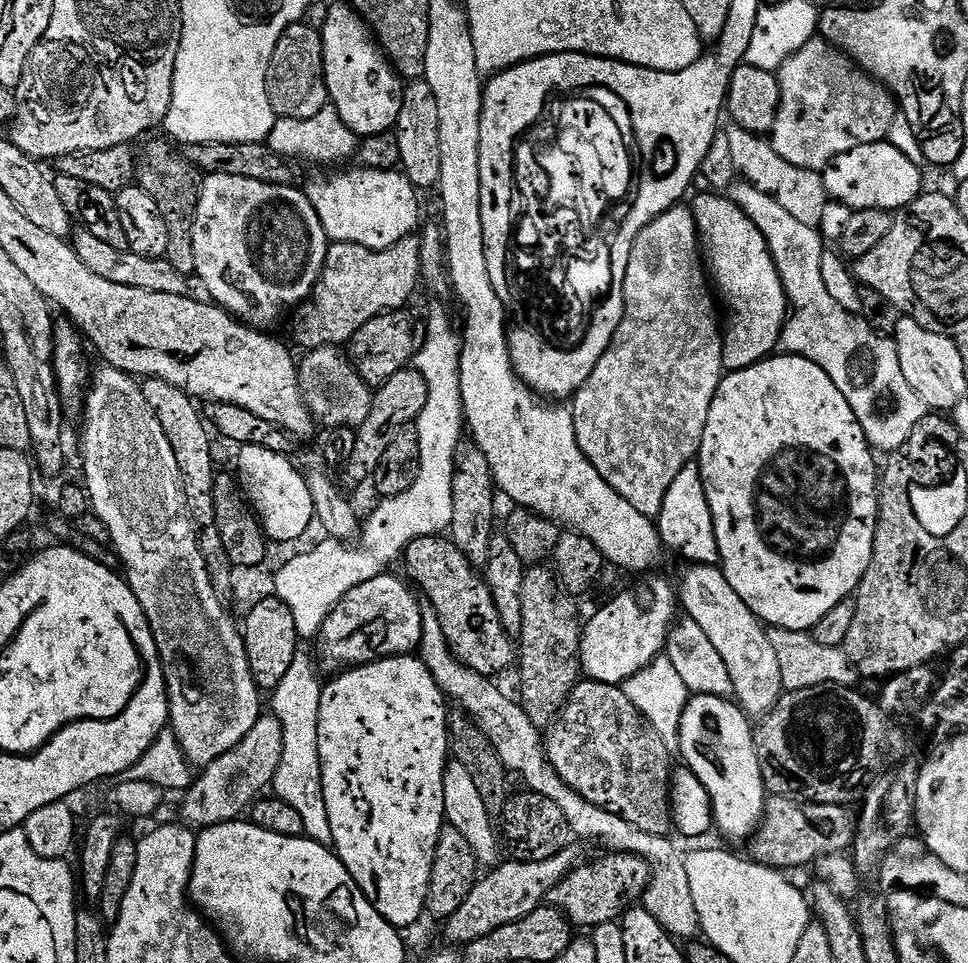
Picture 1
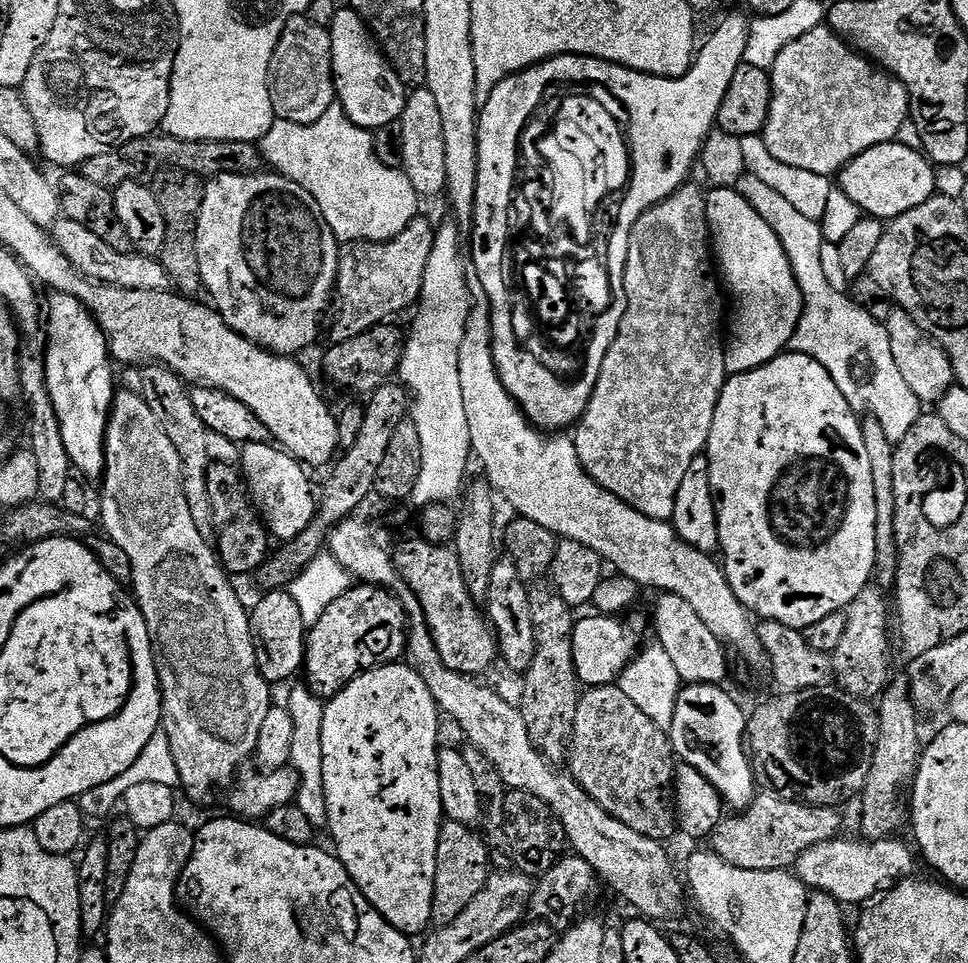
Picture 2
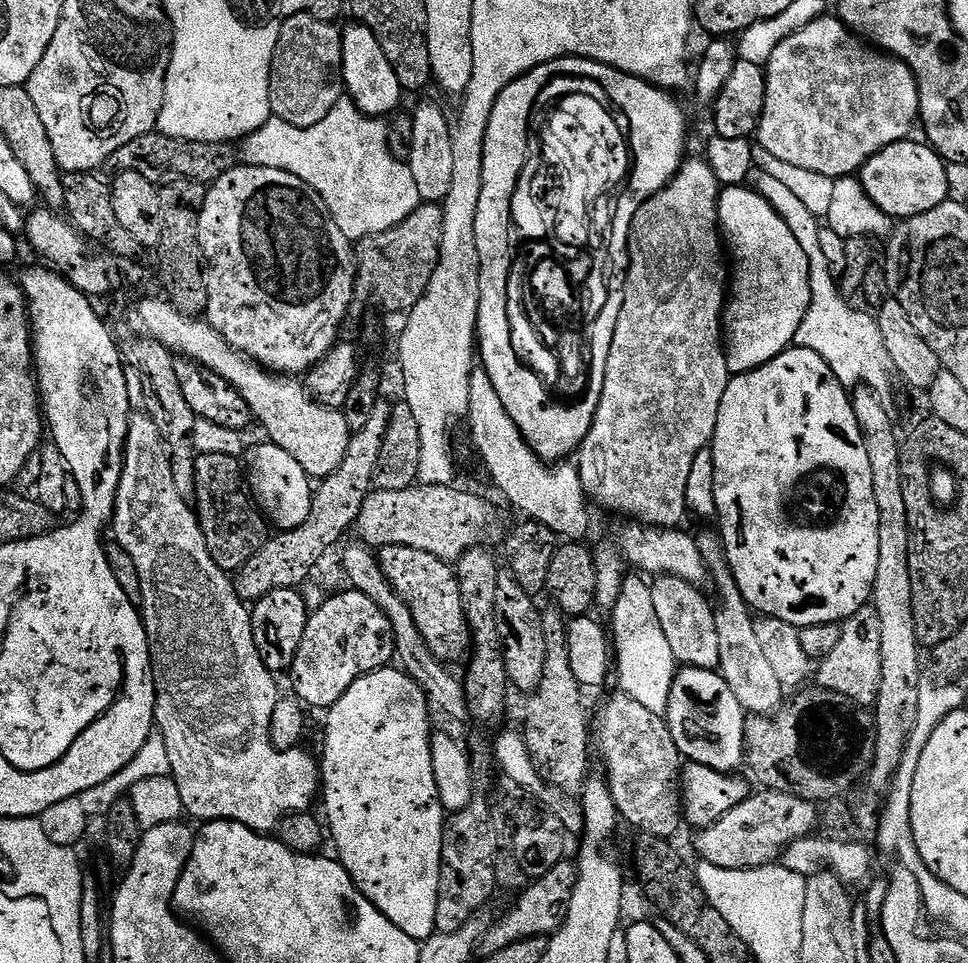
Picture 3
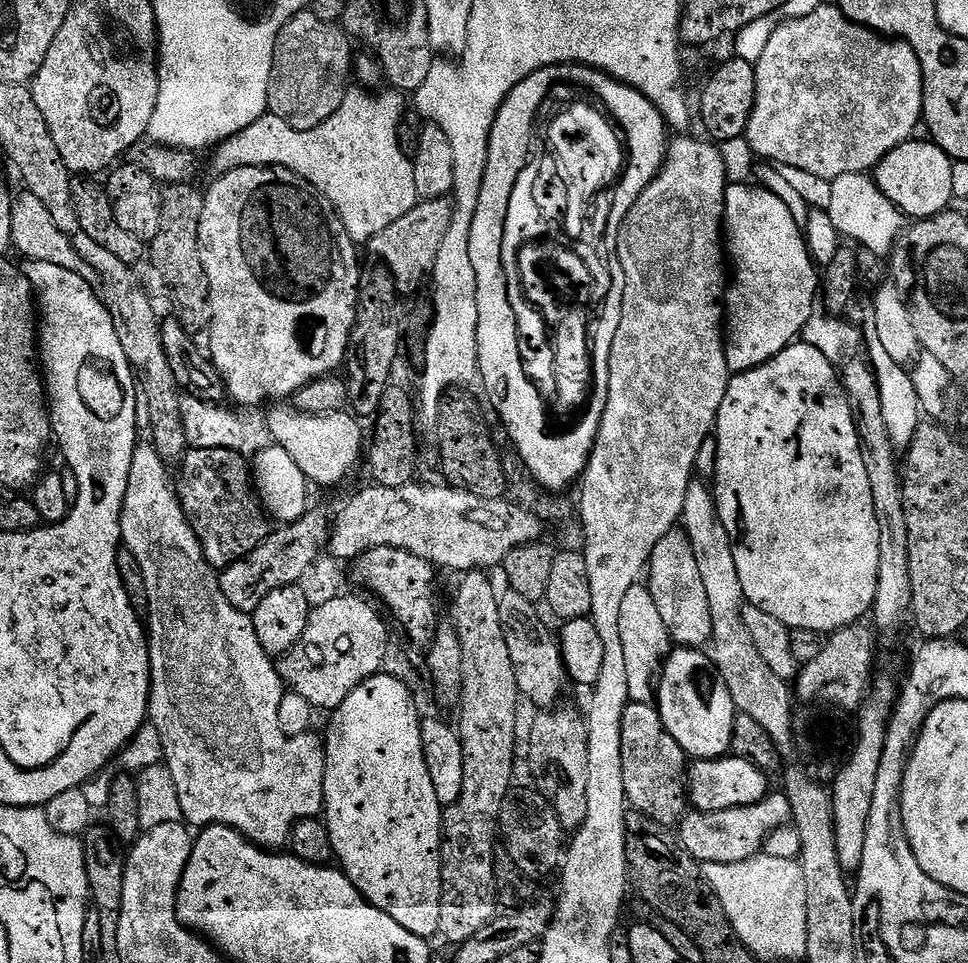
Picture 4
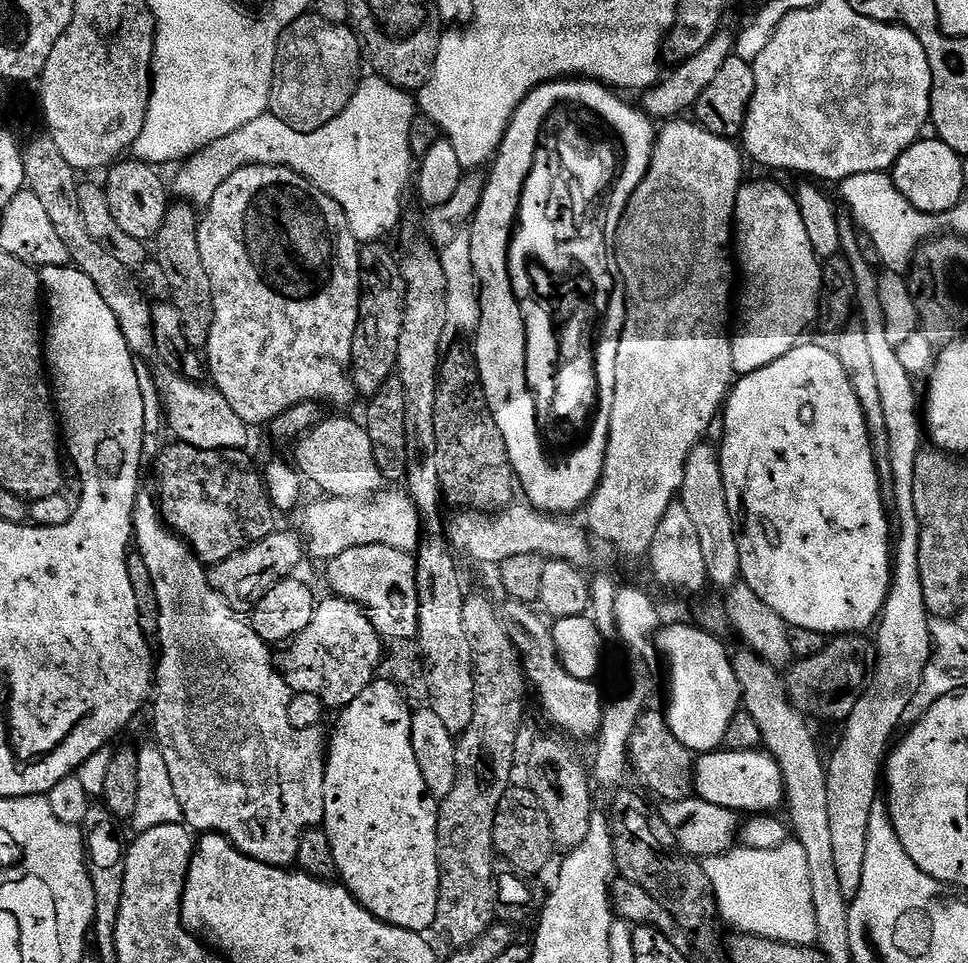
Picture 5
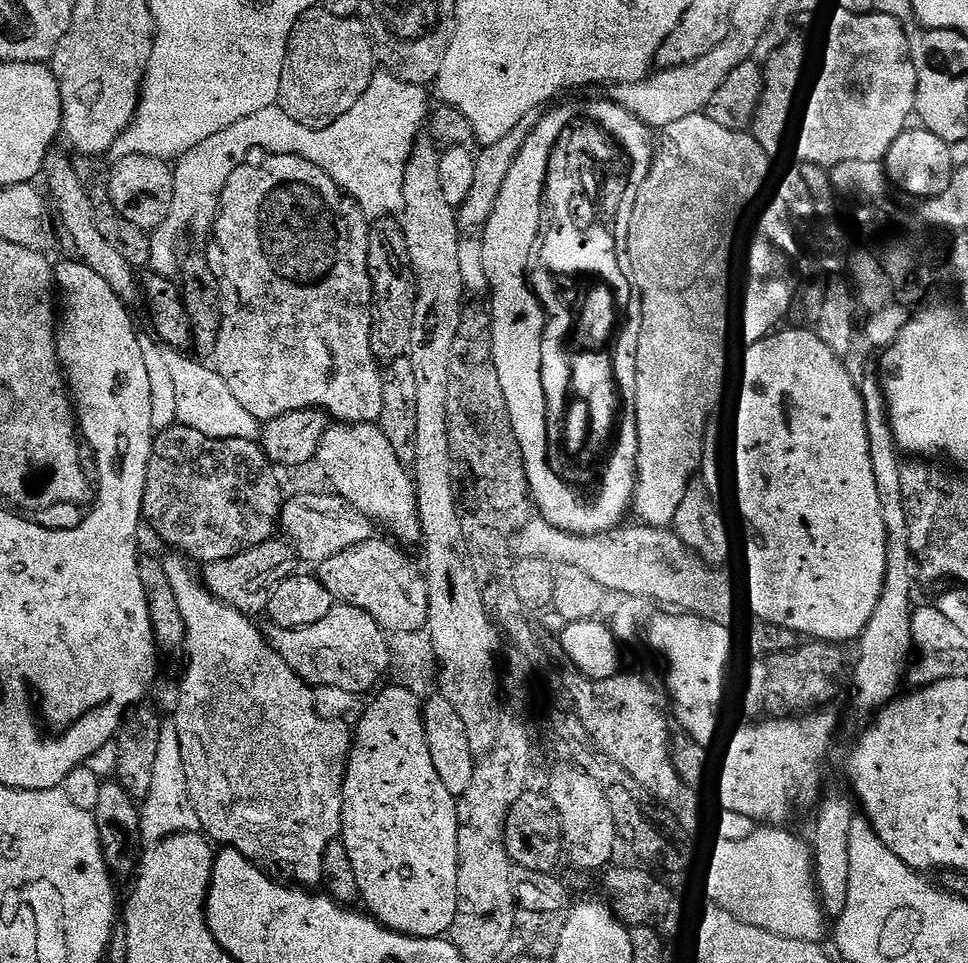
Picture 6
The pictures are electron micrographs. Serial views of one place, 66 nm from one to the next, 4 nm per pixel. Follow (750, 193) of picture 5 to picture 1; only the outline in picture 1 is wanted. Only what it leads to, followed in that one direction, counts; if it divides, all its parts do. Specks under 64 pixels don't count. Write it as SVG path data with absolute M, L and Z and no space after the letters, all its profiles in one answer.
M712 190L697 195L694 200L690 207L707 271L723 307L725 304L732 311L726 316L726 327L722 332L722 358L728 372L737 372L768 359L777 349L790 315L788 291L766 246L766 238L762 238L762 230L750 222L734 201Z

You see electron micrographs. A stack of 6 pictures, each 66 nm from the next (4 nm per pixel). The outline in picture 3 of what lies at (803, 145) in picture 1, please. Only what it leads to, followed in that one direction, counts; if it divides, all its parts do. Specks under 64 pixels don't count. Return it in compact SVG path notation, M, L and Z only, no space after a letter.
M835 14L820 16L802 30L790 34L790 38L778 42L778 50L774 50L774 54L770 54L764 77L766 78L766 102L764 103L764 109L760 118L758 144L768 150L774 158L780 158L784 162L790 162L793 166L800 166L817 174L824 174L834 181L843 176L859 173L860 169L864 167L865 162L870 158L874 158L874 154L878 154L886 146L897 144L899 140L909 139L913 135L912 124L914 128L920 115L918 86L912 71L902 61L888 55L887 52L873 50L861 37L849 30L841 22L840 17Z

